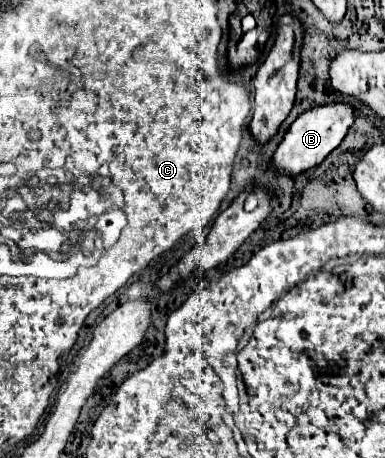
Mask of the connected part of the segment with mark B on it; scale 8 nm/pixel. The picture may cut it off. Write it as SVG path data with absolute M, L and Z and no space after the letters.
M327 103L301 113L285 133L281 145L277 147L273 155L273 165L289 175L297 175L319 165L335 147L339 147L353 121L355 121L355 107L347 103Z

